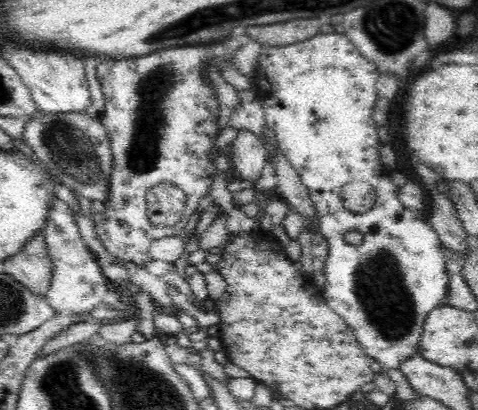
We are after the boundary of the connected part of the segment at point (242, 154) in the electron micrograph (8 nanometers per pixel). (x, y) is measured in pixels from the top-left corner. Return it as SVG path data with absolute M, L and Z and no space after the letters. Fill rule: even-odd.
M238 130L237 137L229 146L231 166L244 180L260 180L262 168L267 163L268 152L263 138L248 130Z

